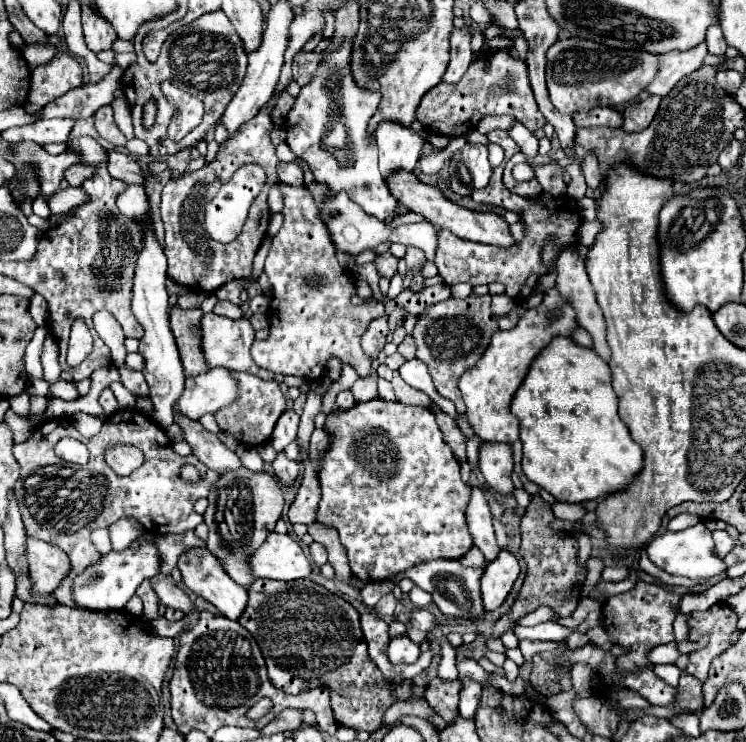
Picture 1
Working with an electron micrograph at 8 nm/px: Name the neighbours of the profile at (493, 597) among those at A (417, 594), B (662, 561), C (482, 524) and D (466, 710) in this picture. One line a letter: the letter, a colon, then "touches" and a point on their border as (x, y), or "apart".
A: apart
B: apart
C: touches (495, 557)
D: apart

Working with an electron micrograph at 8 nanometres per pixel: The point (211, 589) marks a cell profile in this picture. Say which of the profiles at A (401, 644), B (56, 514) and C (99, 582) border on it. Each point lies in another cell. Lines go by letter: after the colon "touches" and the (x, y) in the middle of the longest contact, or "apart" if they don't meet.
A: apart
B: apart
C: apart

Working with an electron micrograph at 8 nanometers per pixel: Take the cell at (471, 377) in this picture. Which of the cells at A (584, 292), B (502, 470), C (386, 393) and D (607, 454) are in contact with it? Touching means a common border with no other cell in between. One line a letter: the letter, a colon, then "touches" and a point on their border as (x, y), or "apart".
A: touches (570, 303)
B: touches (495, 443)
C: apart
D: touches (524, 380)

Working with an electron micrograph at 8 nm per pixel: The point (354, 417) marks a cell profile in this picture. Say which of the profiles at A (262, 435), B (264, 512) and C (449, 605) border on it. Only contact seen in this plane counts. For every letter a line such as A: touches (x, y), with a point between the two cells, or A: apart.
A: apart
B: apart
C: touches (424, 562)

